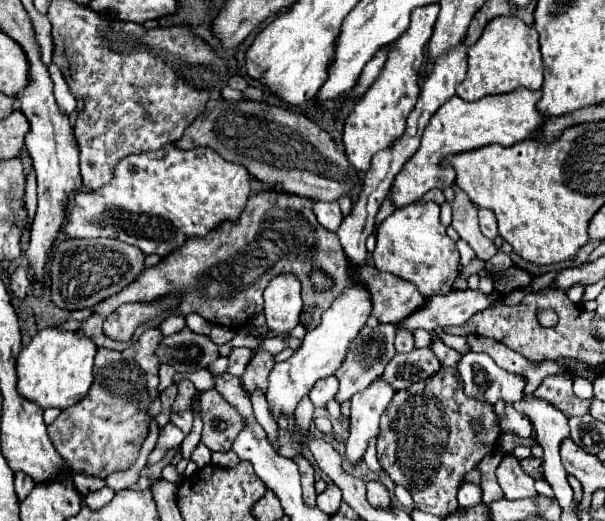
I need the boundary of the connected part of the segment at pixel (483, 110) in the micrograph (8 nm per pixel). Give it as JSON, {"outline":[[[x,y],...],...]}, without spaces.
{"outline":[[[521,87],[519,91],[509,91],[507,95],[483,97],[473,103],[459,99],[457,95],[451,97],[447,103],[443,103],[439,107],[439,111],[431,117],[431,121],[423,133],[421,147],[405,163],[405,167],[397,173],[397,177],[393,181],[391,197],[393,197],[395,205],[405,207],[409,203],[415,203],[429,189],[435,189],[435,187],[445,189],[445,187],[453,185],[455,173],[451,171],[451,167],[441,167],[441,161],[447,155],[471,151],[477,147],[491,145],[491,143],[509,147],[523,139],[539,135],[541,127],[545,123],[545,119],[539,117],[539,109],[537,109],[539,95],[541,95],[541,91],[527,91],[527,87]]]}

